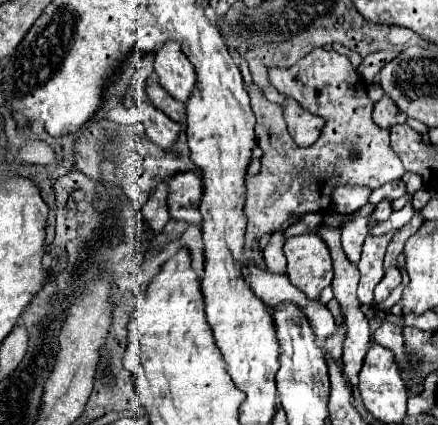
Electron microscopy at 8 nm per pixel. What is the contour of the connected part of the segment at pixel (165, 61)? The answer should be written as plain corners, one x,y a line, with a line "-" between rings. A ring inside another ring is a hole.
165,43
157,53
155,53
155,73
159,77
161,87
177,101
187,103
197,77
193,71
193,65
187,61
183,51
179,49
177,43

